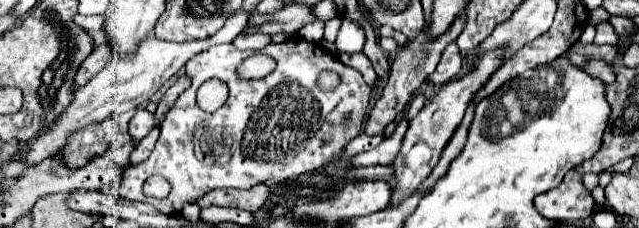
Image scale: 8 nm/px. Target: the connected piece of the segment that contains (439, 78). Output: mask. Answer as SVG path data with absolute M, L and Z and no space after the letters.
M451 43L443 55L441 55L441 61L437 65L437 69L427 77L427 83L433 83L433 85L445 85L449 83L451 79L455 79L459 73L461 73L461 51L457 47L457 43Z

